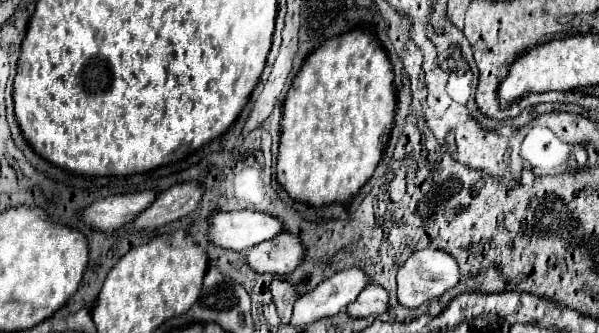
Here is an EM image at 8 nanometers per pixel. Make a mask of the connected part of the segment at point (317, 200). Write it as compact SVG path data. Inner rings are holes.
M350 30L330 38L306 58L284 100L278 150L278 182L294 200L314 206L350 202L352 196L374 174L374 168L378 166L388 146L394 124L394 110L396 90L392 64L378 38L366 30Z

